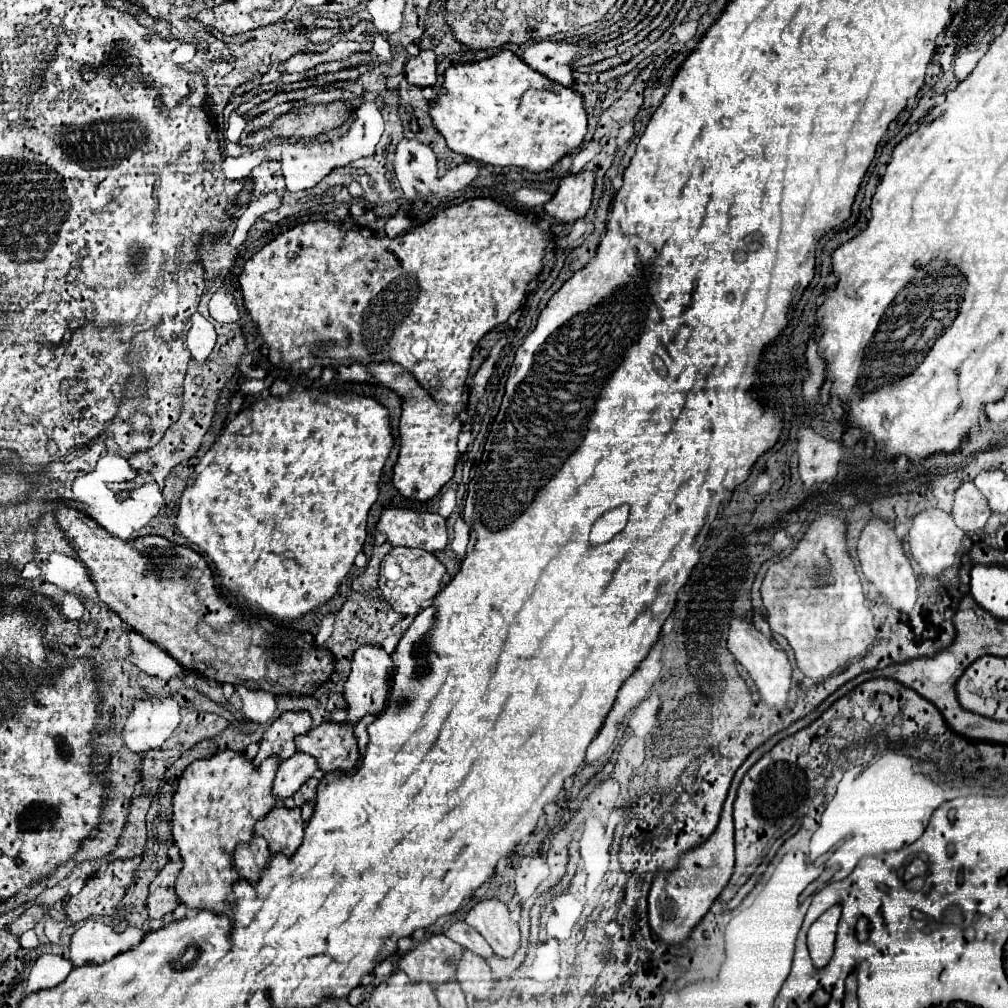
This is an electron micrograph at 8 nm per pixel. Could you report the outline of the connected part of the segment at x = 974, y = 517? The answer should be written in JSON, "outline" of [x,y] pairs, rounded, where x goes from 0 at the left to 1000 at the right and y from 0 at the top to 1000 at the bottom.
{"outline":[[[957,478],[947,488],[943,512],[947,520],[957,528],[973,526],[983,512],[983,504],[979,500],[979,494],[969,486],[969,482],[965,478]]]}

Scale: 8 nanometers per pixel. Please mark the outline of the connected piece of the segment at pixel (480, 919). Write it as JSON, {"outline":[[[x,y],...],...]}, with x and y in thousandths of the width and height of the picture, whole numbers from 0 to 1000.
{"outline":[[[477,893],[477,895],[473,895],[473,897],[463,905],[461,915],[463,915],[465,919],[469,919],[469,921],[485,935],[485,938],[489,940],[489,944],[491,944],[493,948],[497,948],[497,950],[507,950],[507,948],[515,942],[515,935],[517,935],[517,933],[515,933],[515,919],[513,919],[513,915],[507,913],[505,903],[503,903],[503,899],[501,899],[499,895],[495,895],[495,893]]]}

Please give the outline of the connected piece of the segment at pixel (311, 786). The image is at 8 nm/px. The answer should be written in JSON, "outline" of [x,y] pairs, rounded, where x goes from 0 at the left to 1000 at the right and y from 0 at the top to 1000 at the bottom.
{"outline":[[[307,772],[307,774],[297,782],[297,786],[293,786],[293,790],[289,790],[289,794],[283,794],[283,796],[281,796],[281,800],[285,800],[285,802],[299,802],[301,813],[305,815],[305,813],[311,810],[314,780],[316,780],[316,774],[314,774],[314,772]]]}

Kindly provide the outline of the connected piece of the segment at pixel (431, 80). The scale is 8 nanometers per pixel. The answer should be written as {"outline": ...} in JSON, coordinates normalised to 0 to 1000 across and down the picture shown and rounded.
{"outline":[[[418,50],[414,56],[408,56],[402,62],[402,77],[406,83],[416,87],[432,85],[432,54],[428,50]]]}

